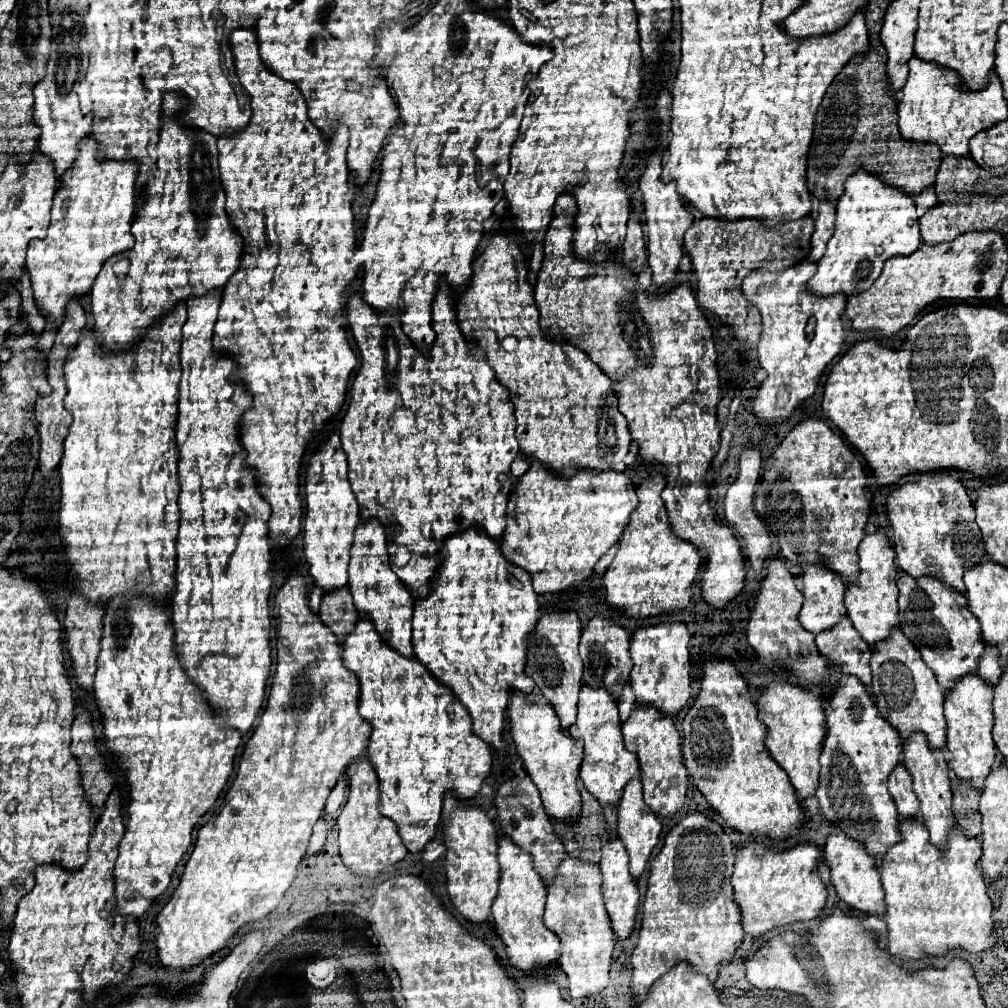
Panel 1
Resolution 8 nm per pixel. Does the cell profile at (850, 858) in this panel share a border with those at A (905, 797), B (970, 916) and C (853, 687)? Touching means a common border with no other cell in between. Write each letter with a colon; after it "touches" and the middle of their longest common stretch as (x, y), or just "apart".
A: apart
B: touches (882, 887)
C: touches (860, 841)

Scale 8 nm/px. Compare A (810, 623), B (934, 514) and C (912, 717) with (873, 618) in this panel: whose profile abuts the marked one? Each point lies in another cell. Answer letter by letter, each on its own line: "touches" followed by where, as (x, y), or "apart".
A: touches (843, 598)
B: touches (895, 555)
C: touches (887, 637)

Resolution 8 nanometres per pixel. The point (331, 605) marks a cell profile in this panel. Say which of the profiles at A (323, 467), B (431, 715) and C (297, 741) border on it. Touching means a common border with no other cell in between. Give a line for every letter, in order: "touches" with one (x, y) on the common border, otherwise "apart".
A: touches (336, 589)
B: touches (352, 630)
C: touches (330, 628)

